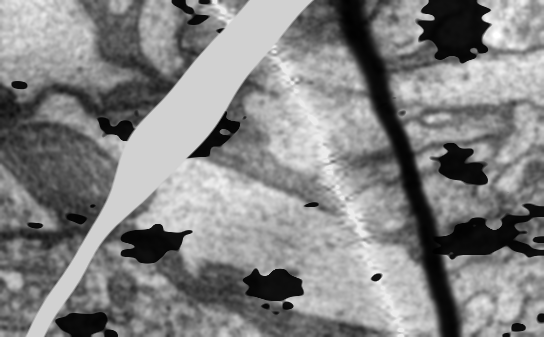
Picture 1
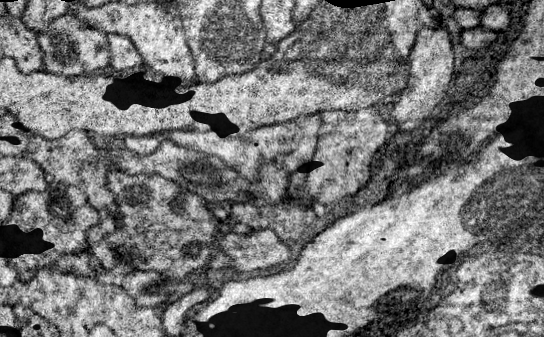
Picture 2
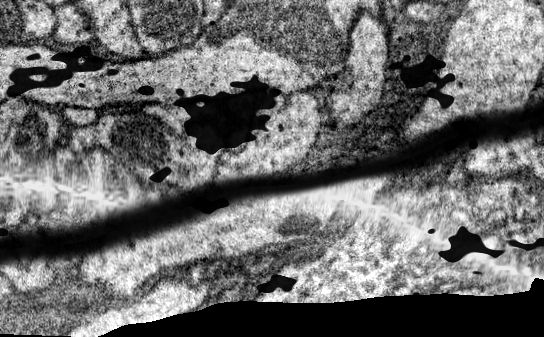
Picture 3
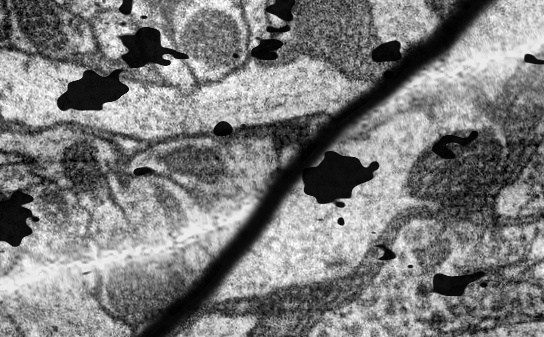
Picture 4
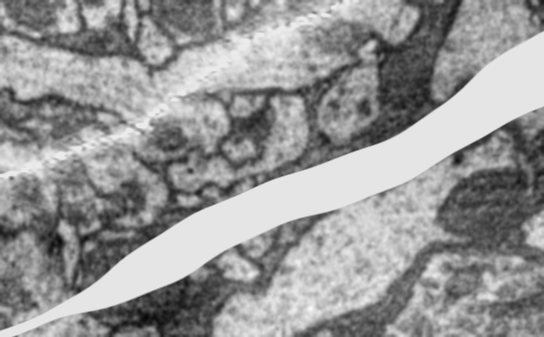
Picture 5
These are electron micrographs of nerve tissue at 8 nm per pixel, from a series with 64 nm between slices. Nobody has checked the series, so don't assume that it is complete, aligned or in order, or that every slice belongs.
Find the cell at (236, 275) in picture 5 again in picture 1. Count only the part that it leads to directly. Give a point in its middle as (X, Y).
(380, 205)

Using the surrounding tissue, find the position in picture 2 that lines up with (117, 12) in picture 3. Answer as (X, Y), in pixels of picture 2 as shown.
(173, 37)

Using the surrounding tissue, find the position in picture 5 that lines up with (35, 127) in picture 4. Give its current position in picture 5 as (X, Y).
(19, 102)

